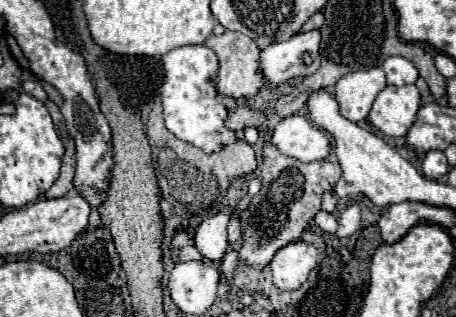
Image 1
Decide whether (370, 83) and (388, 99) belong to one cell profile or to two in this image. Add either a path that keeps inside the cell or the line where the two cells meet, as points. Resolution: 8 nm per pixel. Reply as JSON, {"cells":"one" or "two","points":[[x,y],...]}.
{"cells":"two","points":[[367,122],[369,112],[371,111],[373,102],[375,102],[375,98],[379,95],[379,92],[382,92],[388,85]]}

